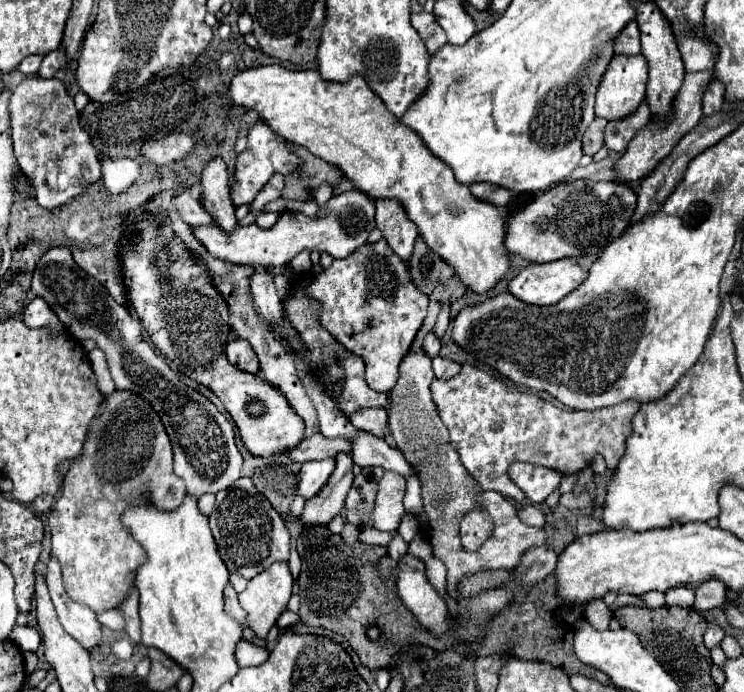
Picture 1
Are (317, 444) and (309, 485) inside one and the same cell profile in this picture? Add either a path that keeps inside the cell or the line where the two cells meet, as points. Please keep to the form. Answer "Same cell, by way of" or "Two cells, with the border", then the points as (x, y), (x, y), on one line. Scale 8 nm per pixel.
Two cells, with the border (301, 464), (311, 460), (324, 460), (326, 457), (336, 458)

